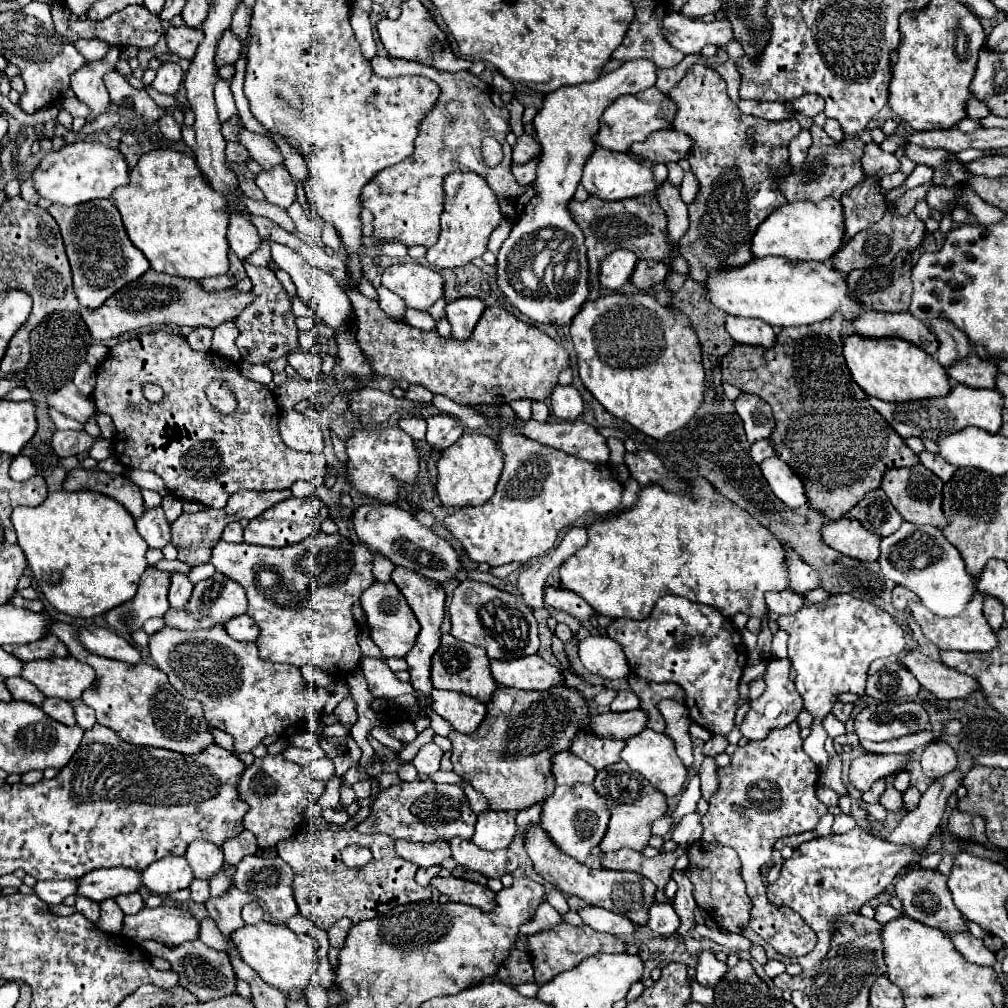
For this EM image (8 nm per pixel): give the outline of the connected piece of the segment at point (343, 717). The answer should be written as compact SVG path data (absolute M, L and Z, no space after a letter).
M347 696L343 702L339 702L337 708L333 710L333 714L343 724L355 724L357 722L357 710L355 710L355 702L351 700L351 696Z

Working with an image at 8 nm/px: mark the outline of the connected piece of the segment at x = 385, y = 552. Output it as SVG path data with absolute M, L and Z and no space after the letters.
M349 504L351 510L351 522L353 522L353 530L357 534L357 540L361 544L365 544L367 548L371 548L373 552L389 558L395 566L403 566L409 570L415 570L431 580L445 580L455 576L461 570L461 562L455 554L455 550L451 548L449 542L441 540L439 536L433 534L433 530L421 526L415 516L401 508L401 506L389 506L389 504Z

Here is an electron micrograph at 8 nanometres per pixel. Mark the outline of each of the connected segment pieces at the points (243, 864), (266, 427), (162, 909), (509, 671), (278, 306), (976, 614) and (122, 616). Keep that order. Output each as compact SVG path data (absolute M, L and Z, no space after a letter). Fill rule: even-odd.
M245 856L245 858L237 864L237 872L235 872L235 876L233 876L233 884L235 884L239 890L257 896L257 898L267 906L267 912L273 914L273 918L275 918L277 922L287 922L291 916L299 914L299 908L297 908L295 898L293 898L291 882L293 882L293 872L291 872L291 876L289 876L289 864L287 864L285 860L281 860L279 856L277 856L277 858Z
M151 332L139 334L129 342L119 342L109 350L109 358L97 368L97 386L93 390L93 400L97 410L111 416L117 432L113 438L113 448L117 460L125 468L141 468L151 470L163 478L169 492L173 492L181 500L203 502L211 508L223 508L231 494L237 490L285 490L291 488L297 480L307 480L315 488L325 482L325 456L323 454L305 454L291 450L283 444L277 422L279 408L273 392L239 374L239 368L233 362L225 362L227 358L215 352L195 352L189 348L183 336L167 334L167 332ZM215 378L223 378L223 382L231 382L237 398L235 414L219 414L215 406L205 396L205 388ZM151 382L163 388L165 396L159 404L151 404L143 398L141 384Z
M143 906L137 914L125 916L123 936L139 944L143 940L161 940L165 946L179 946L199 936L199 922L175 906Z
M525 656L507 662L491 660L491 672L501 686L521 690L549 690L565 684L563 668L549 664L539 656Z
M245 262L245 270L253 282L253 292L257 294L257 300L249 304L243 310L243 314L239 314L239 318L235 318L235 324L239 328L237 348L241 352L241 358L249 364L265 364L291 354L291 350L299 350L297 326L295 326L295 316L291 312L291 302L281 282L275 278L273 270L249 262Z
M979 590L973 594L971 602L967 604L967 608L963 610L963 614L955 616L955 618L941 618L937 614L933 614L931 610L927 610L921 602L911 602L909 610L913 614L913 618L917 620L917 624L921 626L923 634L939 648L939 650L961 650L961 652L987 652L993 650L997 644L997 634L989 628L985 616L983 616L983 594L979 594Z
M149 566L141 576L137 594L129 602L105 612L103 618L107 622L107 628L121 636L131 636L149 618L163 616L171 608L167 600L167 588L169 572L159 572Z

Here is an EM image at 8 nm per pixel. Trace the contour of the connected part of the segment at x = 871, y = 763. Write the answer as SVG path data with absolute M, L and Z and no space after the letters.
M863 754L851 762L849 782L859 792L867 792L875 780L899 774L907 766L909 758L905 754Z

